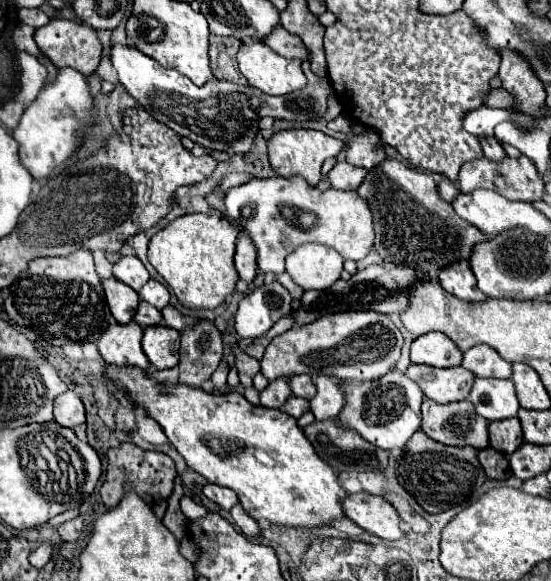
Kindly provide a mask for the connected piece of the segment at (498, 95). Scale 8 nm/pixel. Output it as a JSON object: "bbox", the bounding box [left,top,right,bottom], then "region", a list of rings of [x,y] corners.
{"bbox":[485,88,513,108],"region":[[[491,88],[489,94],[485,96],[485,106],[491,106],[491,108],[513,108],[513,96],[507,94],[507,90],[503,88]]]}

